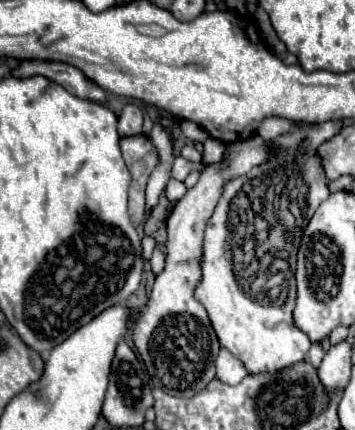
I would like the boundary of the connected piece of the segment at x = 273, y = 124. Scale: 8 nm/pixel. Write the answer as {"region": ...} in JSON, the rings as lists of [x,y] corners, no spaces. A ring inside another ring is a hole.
{"region":[[[268,116],[268,118],[264,118],[264,120],[258,124],[256,134],[262,136],[264,140],[272,140],[272,138],[276,138],[276,136],[280,136],[280,134],[290,132],[292,126],[294,126],[294,122],[290,122],[290,120],[286,120],[286,118]]]}

